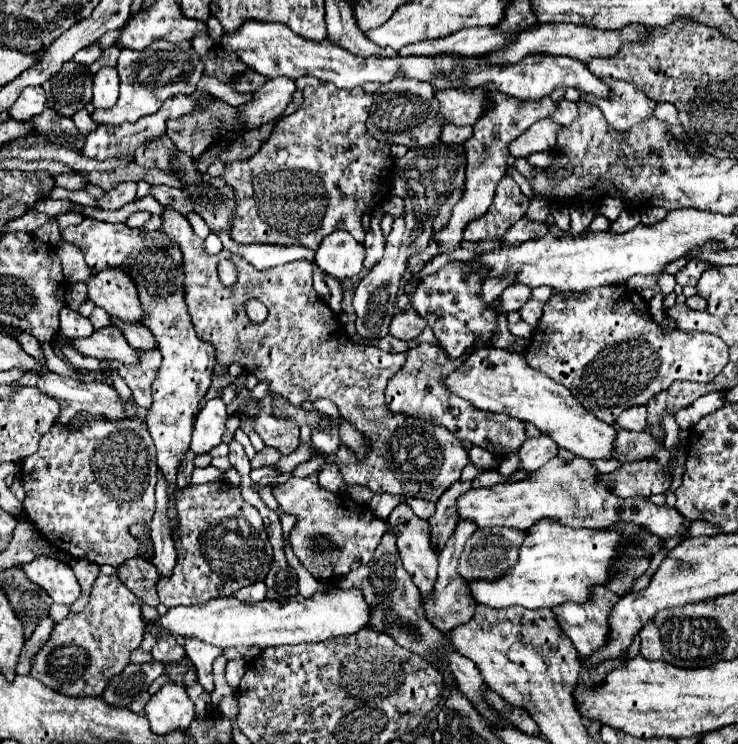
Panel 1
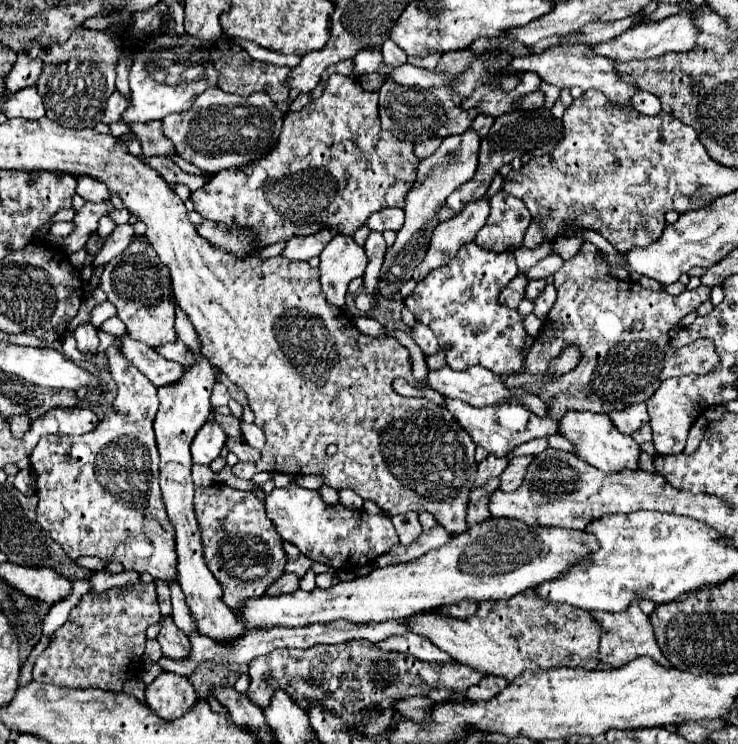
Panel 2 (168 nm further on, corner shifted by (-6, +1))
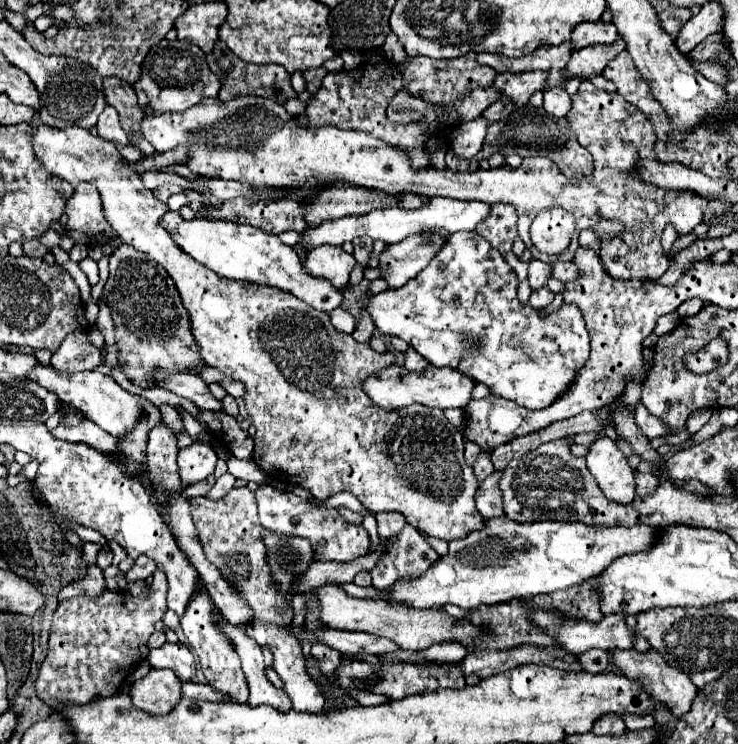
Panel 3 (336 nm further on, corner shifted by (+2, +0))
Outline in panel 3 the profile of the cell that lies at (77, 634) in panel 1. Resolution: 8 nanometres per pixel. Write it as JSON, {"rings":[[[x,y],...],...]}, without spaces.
{"rings":[[[156,569],[152,577],[154,577],[154,583],[150,585],[148,599],[138,599],[138,597],[110,591],[96,599],[82,595],[82,597],[72,597],[58,603],[58,609],[54,611],[54,619],[50,627],[48,655],[42,661],[42,667],[36,679],[36,693],[48,707],[58,709],[60,705],[68,705],[68,703],[86,705],[94,699],[116,695],[126,675],[130,673],[130,669],[148,657],[150,653],[148,637],[154,631],[154,623],[160,621],[168,609],[166,607],[166,589],[168,589],[166,575]]]}

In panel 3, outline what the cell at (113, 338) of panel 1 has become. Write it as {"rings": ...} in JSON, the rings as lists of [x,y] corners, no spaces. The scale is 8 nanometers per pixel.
{"rings":[[[156,371],[154,379],[164,389],[170,389],[172,393],[176,393],[180,397],[186,397],[188,401],[192,401],[200,409],[222,411],[222,401],[218,401],[210,393],[210,389],[202,381],[202,377],[198,377],[194,373],[164,373],[164,371]]]}

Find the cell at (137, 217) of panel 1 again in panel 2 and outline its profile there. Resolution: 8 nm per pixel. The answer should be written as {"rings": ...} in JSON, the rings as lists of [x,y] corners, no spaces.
{"rings":[[[124,224],[124,226],[116,226],[114,232],[108,236],[104,248],[100,250],[100,254],[94,258],[92,268],[104,268],[112,258],[116,258],[120,252],[124,252],[130,244],[130,236],[134,234],[132,224]]]}

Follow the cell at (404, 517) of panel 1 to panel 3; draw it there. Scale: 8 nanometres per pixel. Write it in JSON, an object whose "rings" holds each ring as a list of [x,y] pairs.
{"rings":[[[376,513],[374,517],[378,521],[378,533],[382,539],[394,537],[394,533],[400,533],[400,529],[406,525],[402,513]]]}

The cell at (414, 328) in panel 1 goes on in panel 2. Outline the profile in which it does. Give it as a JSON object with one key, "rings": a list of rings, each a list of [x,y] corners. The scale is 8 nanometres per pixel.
{"rings":[[[416,320],[416,326],[410,328],[410,332],[412,332],[412,338],[416,340],[416,344],[424,350],[424,354],[434,354],[438,350],[434,332],[430,332],[430,328],[426,328],[424,324],[418,324],[418,320]]]}

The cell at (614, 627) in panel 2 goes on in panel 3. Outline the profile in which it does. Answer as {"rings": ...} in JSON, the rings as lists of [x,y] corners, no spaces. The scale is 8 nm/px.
{"rings":[[[616,649],[616,651],[612,651],[612,655],[614,655],[614,665],[620,667],[626,677],[634,677],[636,681],[640,681],[642,689],[646,689],[646,693],[650,693],[652,699],[662,703],[676,719],[690,711],[690,705],[692,705],[692,701],[696,697],[694,683],[688,679],[686,673],[680,673],[678,669],[670,667],[654,649],[644,653],[644,655],[638,653],[636,649],[628,649],[628,651]]]}

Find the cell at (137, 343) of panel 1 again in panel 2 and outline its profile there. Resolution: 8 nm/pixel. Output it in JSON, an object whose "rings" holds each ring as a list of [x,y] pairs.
{"rings":[[[174,342],[174,344],[162,344],[162,348],[156,348],[156,352],[168,360],[176,360],[182,366],[190,366],[194,362],[194,356],[188,352],[188,348],[182,342]]]}

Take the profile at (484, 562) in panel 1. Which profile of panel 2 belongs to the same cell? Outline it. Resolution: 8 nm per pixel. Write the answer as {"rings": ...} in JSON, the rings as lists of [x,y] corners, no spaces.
{"rings":[[[488,518],[480,524],[474,524],[464,534],[456,534],[438,550],[426,552],[424,556],[410,560],[406,564],[394,564],[386,568],[374,568],[368,576],[354,578],[350,582],[338,582],[330,588],[314,588],[312,592],[292,592],[282,596],[260,596],[242,602],[242,608],[234,610],[244,630],[262,630],[262,628],[302,628],[312,624],[330,624],[336,620],[350,620],[352,624],[372,624],[386,622],[396,618],[408,618],[424,610],[434,610],[444,604],[456,604],[458,600],[506,600],[518,592],[534,588],[540,582],[552,580],[568,570],[570,564],[586,558],[598,548],[594,536],[582,530],[568,528],[530,528],[520,520],[512,518]]]}

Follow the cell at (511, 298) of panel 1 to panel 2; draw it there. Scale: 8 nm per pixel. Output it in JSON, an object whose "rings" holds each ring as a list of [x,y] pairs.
{"rings":[[[532,280],[532,282],[528,282],[524,298],[530,300],[530,302],[534,302],[540,296],[540,292],[544,290],[544,286],[546,286],[546,280]]]}

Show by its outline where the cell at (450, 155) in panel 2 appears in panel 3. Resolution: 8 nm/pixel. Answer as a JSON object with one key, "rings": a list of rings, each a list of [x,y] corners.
{"rings":[[[478,117],[474,121],[458,125],[458,129],[454,129],[452,151],[462,159],[476,157],[478,151],[482,149],[482,143],[484,143],[484,137],[486,137],[486,129],[488,129],[488,121],[484,117]]]}

